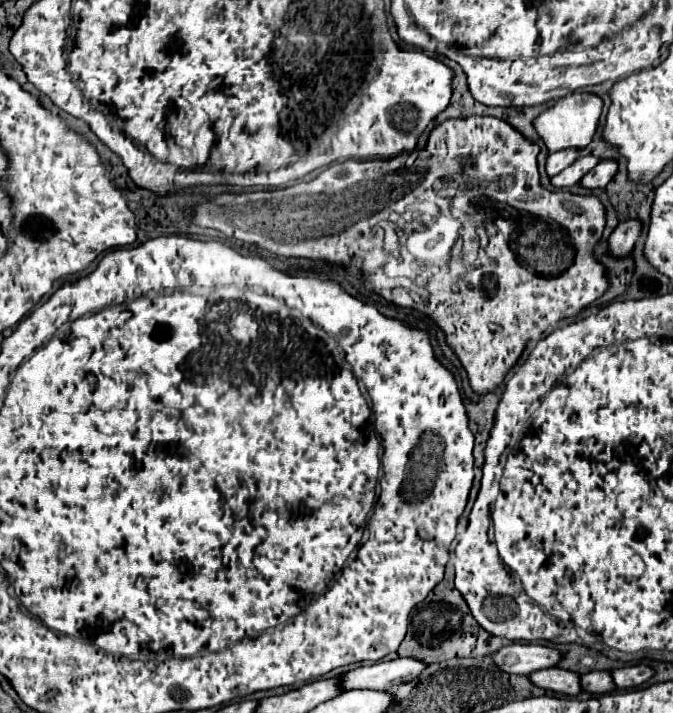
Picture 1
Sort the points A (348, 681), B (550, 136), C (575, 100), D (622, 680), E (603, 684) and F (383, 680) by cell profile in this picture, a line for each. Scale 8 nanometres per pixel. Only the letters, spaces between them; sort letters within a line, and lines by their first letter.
A F
B C
D
E

